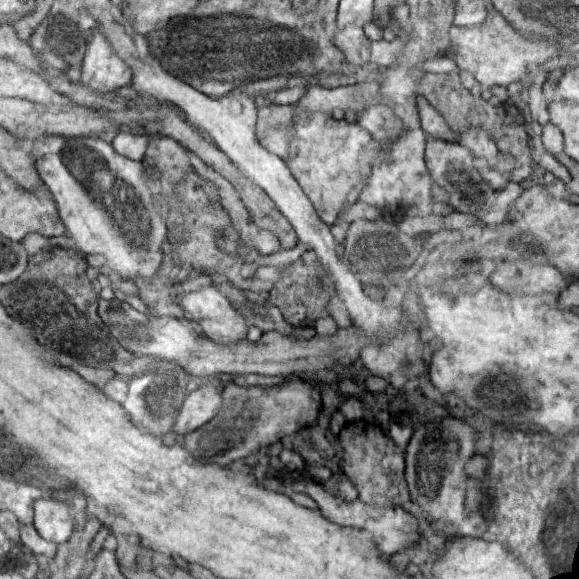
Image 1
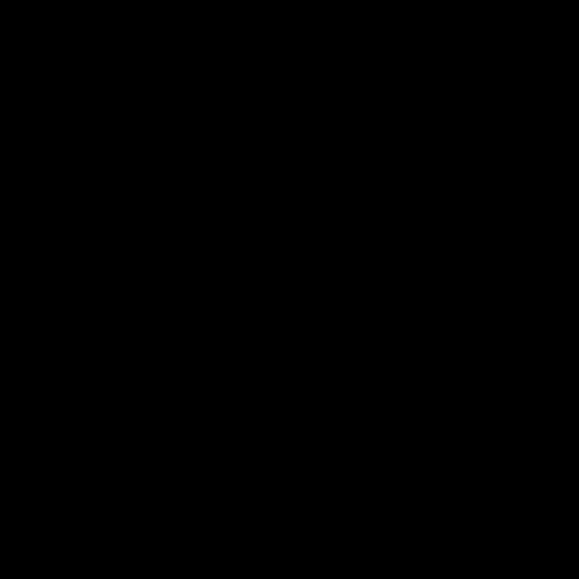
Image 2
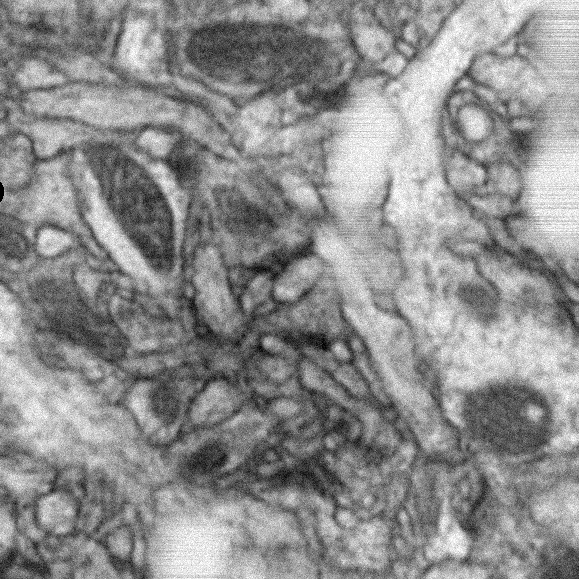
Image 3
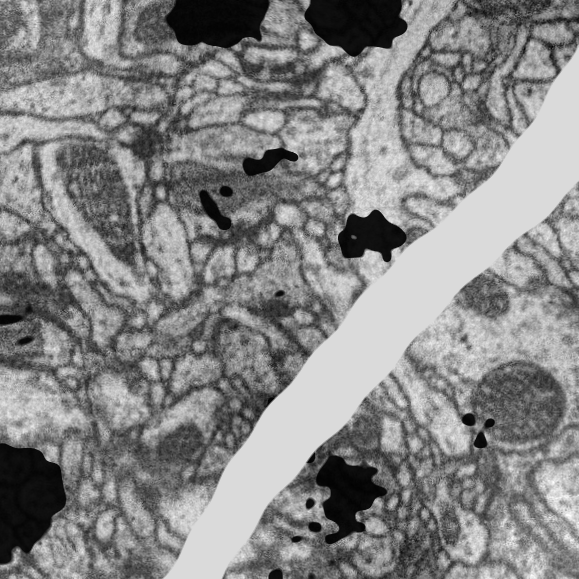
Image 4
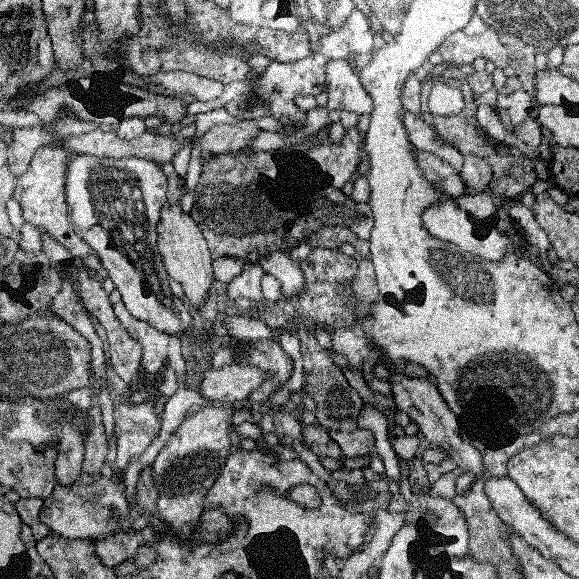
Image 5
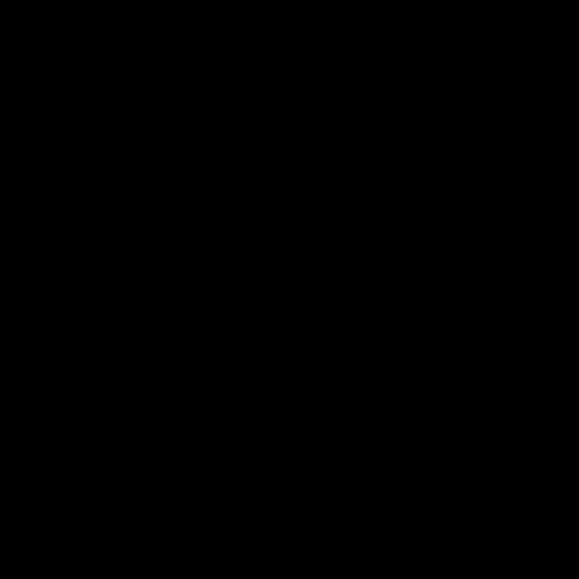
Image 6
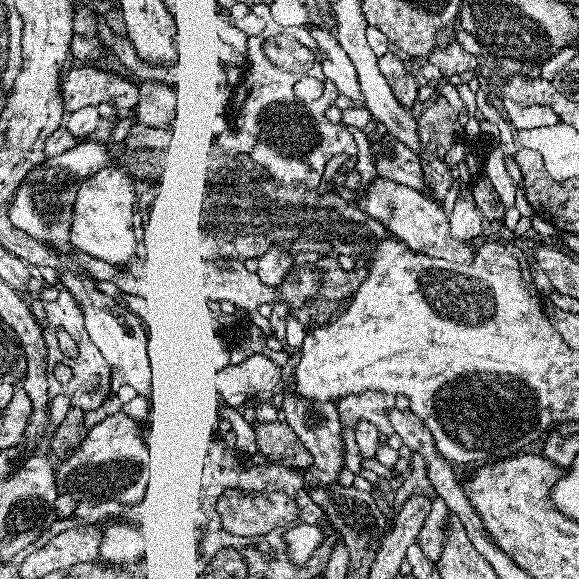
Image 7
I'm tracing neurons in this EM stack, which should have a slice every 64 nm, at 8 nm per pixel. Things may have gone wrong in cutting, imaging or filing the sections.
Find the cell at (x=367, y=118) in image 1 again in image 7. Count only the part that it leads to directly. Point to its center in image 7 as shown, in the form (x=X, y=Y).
(x=337, y=66)

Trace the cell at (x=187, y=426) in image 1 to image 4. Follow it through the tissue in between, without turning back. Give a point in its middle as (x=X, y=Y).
(x=191, y=371)

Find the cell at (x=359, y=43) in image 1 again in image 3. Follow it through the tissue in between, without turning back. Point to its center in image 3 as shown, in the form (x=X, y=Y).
(x=373, y=41)

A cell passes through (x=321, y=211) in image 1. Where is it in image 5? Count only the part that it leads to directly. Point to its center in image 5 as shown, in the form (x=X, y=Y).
(x=335, y=162)

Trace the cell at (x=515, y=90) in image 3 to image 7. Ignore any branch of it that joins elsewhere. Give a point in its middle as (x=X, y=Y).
(x=452, y=60)

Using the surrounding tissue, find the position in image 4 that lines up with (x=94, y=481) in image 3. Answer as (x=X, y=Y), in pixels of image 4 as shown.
(x=71, y=466)

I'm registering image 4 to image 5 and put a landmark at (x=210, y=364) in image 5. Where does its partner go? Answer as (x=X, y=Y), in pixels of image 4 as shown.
(x=188, y=346)

